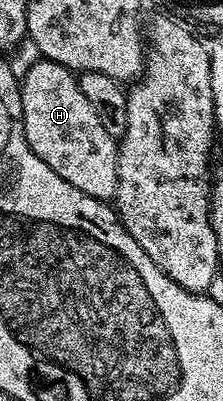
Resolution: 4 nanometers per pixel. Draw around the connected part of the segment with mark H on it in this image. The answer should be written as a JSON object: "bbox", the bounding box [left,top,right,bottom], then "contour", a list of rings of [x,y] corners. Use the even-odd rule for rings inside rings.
{"bbox":[20,59,118,202],"contour":[[[37,59],[37,62],[20,78],[21,118],[23,131],[31,151],[55,171],[55,175],[67,179],[71,187],[79,187],[83,195],[91,195],[100,201],[112,202],[117,195],[117,146],[118,142],[107,135],[107,127],[99,119],[95,107],[91,107],[75,76],[74,70],[63,67],[54,61]]]}

